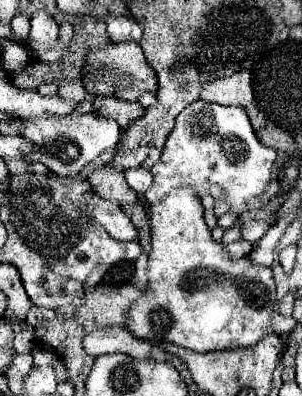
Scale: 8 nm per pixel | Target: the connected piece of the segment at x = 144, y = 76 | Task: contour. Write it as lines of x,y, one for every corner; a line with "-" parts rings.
102,31
100,37
86,43
82,49
84,65
80,71
80,81
84,83
84,89
94,95
106,95
106,97
118,97
124,101
138,101
138,97
146,91
156,91
156,73
146,63
146,57
138,43
102,43

